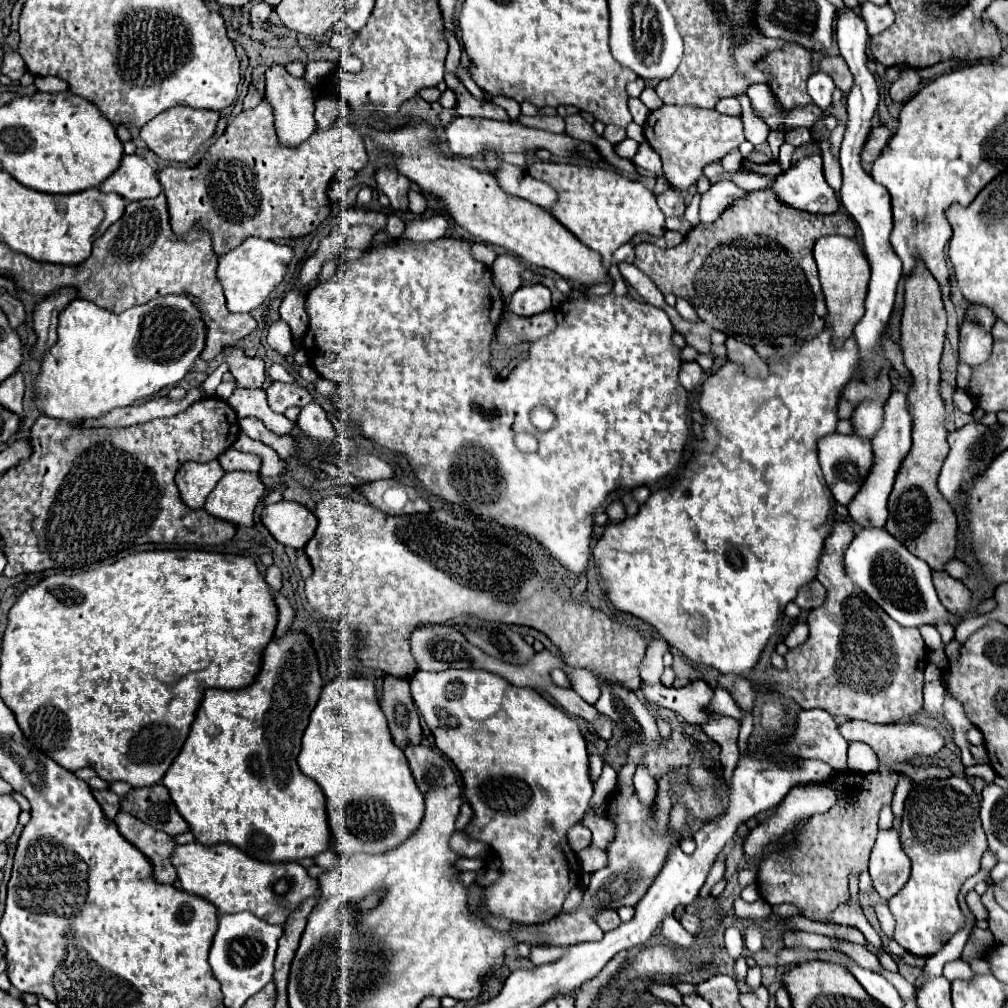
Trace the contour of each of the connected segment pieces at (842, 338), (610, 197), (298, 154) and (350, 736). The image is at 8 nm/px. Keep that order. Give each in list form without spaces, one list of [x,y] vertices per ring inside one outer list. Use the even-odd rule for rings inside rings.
[[[824,236],[814,246],[814,258],[818,264],[820,284],[826,298],[826,328],[832,330],[832,346],[842,346],[850,336],[858,320],[864,316],[864,300],[868,292],[870,266],[864,258],[858,242],[846,236]]]
[[[534,162],[528,168],[532,178],[550,184],[558,198],[552,206],[552,216],[566,226],[582,244],[602,254],[604,268],[610,268],[612,254],[622,244],[630,242],[634,234],[646,232],[650,236],[664,236],[664,214],[656,204],[654,194],[640,182],[626,180],[624,176],[600,166],[576,166],[556,162]]]
[[[262,100],[260,106],[240,112],[228,124],[224,134],[206,150],[198,166],[194,168],[166,166],[164,170],[158,172],[158,180],[162,184],[162,192],[168,202],[172,230],[178,236],[184,236],[194,226],[198,226],[200,230],[210,234],[212,250],[218,256],[224,256],[226,252],[234,250],[250,236],[258,236],[266,240],[282,240],[282,238],[300,238],[300,236],[310,234],[330,212],[332,202],[326,196],[326,188],[334,180],[336,172],[340,168],[360,170],[362,166],[366,166],[364,140],[354,130],[348,118],[334,122],[324,132],[314,132],[306,142],[302,142],[296,148],[284,148],[278,144],[278,138],[274,132],[272,110],[268,102]]]
[[[338,676],[322,688],[302,736],[298,766],[324,790],[334,844],[344,858],[358,852],[384,854],[400,846],[422,820],[424,796],[412,780],[404,752],[392,742],[370,678]]]

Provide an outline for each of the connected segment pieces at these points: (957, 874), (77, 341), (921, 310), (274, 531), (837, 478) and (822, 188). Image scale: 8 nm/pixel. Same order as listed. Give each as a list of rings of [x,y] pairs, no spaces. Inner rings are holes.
[[[950,776],[944,780],[924,780],[912,786],[902,816],[902,848],[912,860],[912,874],[906,886],[888,900],[890,912],[896,918],[894,940],[914,956],[928,958],[936,954],[958,930],[964,928],[964,914],[958,908],[956,896],[960,886],[980,870],[980,858],[988,850],[980,824],[980,802],[966,778]]]
[[[160,296],[150,300],[148,304],[132,306],[118,316],[98,308],[94,302],[72,300],[60,314],[58,340],[44,354],[42,368],[34,378],[34,406],[40,410],[40,414],[66,422],[100,418],[114,408],[130,406],[136,400],[156,394],[164,386],[180,382],[190,372],[192,364],[198,360],[204,348],[204,338],[206,328],[200,318],[200,312],[186,296]]]
[[[924,262],[906,278],[904,314],[902,314],[902,352],[904,364],[910,370],[914,384],[906,394],[908,412],[912,414],[912,448],[904,458],[892,494],[888,498],[888,522],[886,530],[900,538],[908,550],[922,558],[932,570],[944,570],[944,562],[954,556],[956,550],[956,514],[946,498],[940,494],[936,480],[944,458],[948,456],[946,442],[946,410],[940,396],[940,356],[946,334],[946,310],[940,298],[940,286]]]
[[[288,500],[264,506],[260,520],[280,544],[296,550],[302,550],[308,544],[318,526],[316,516],[306,506]]]
[[[834,432],[830,436],[820,438],[820,442],[818,442],[818,458],[820,458],[820,466],[822,466],[822,472],[824,472],[826,486],[830,488],[836,502],[846,506],[856,496],[860,486],[864,484],[864,478],[868,476],[870,464],[874,462],[874,452],[872,452],[870,440],[858,438],[858,436],[852,436],[852,434],[842,436],[842,434]]]
[[[818,154],[800,160],[788,172],[776,176],[770,190],[780,202],[812,214],[834,214],[840,206],[836,192],[822,174],[822,158]]]

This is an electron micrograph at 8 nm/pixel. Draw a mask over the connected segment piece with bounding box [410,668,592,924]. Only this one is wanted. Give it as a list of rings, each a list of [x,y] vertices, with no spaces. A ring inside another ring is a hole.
[[[484,670],[416,672],[410,678],[410,688],[434,736],[436,748],[444,752],[462,774],[464,796],[474,810],[474,818],[464,828],[464,834],[488,844],[502,862],[500,878],[482,888],[482,902],[488,912],[516,924],[542,924],[558,916],[566,894],[580,882],[580,862],[570,850],[566,834],[582,820],[592,798],[588,752],[578,724],[536,690],[516,688],[504,678]]]

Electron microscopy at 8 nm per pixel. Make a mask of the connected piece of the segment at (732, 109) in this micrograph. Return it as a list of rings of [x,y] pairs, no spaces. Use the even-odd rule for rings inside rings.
[[[720,98],[714,110],[718,110],[720,114],[740,114],[740,104],[736,98]]]

